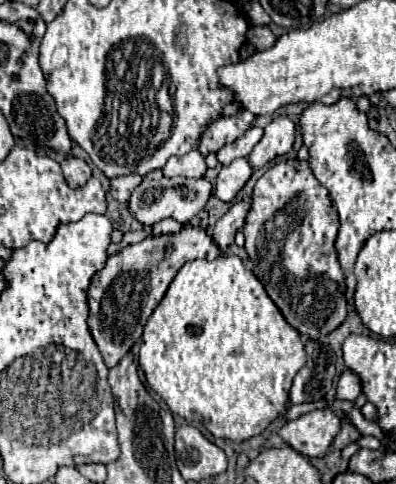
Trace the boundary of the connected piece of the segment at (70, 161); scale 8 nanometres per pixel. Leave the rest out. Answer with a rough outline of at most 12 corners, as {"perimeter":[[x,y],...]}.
{"perimeter":[[76,156],[62,162],[70,186],[82,186],[92,176],[88,162]]}

